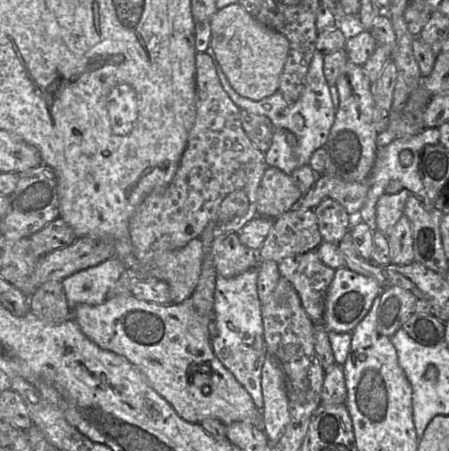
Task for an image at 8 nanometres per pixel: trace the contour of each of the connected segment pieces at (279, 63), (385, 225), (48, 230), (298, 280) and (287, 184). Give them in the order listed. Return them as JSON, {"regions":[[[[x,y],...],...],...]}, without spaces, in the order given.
{"regions":[[[[238,2],[218,9],[209,20],[210,47],[232,88],[242,97],[260,101],[279,89],[289,41],[251,16]]],[[[403,189],[397,194],[384,193],[378,200],[376,206],[377,230],[388,237],[396,223],[404,215],[406,201],[411,192]]],[[[59,217],[30,235],[29,239],[34,253],[37,256],[43,256],[53,250],[71,245],[77,236],[73,229]]],[[[316,249],[286,257],[278,266],[281,277],[286,278],[298,293],[312,323],[323,324],[326,294],[335,270],[322,262]]],[[[268,167],[258,188],[257,216],[278,218],[294,209],[302,196],[291,175]]]]}

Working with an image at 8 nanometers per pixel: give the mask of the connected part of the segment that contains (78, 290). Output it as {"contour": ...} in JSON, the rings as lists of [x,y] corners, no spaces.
{"contour":[[[112,257],[63,279],[62,285],[71,313],[80,304],[103,303],[126,267],[125,261]]]}

